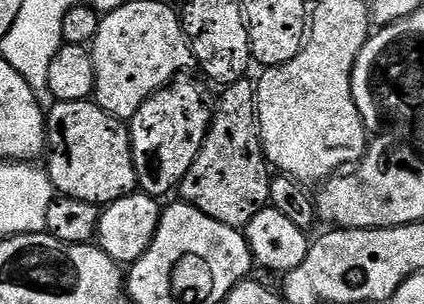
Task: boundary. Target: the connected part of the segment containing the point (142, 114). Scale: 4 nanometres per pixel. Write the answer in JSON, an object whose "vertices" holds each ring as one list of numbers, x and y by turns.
{"vertices":[[178,77,162,90,153,93,128,123,140,193,150,194,158,200,180,187,195,156,199,156,201,145,209,131,211,102,205,99,200,84,189,77]]}

